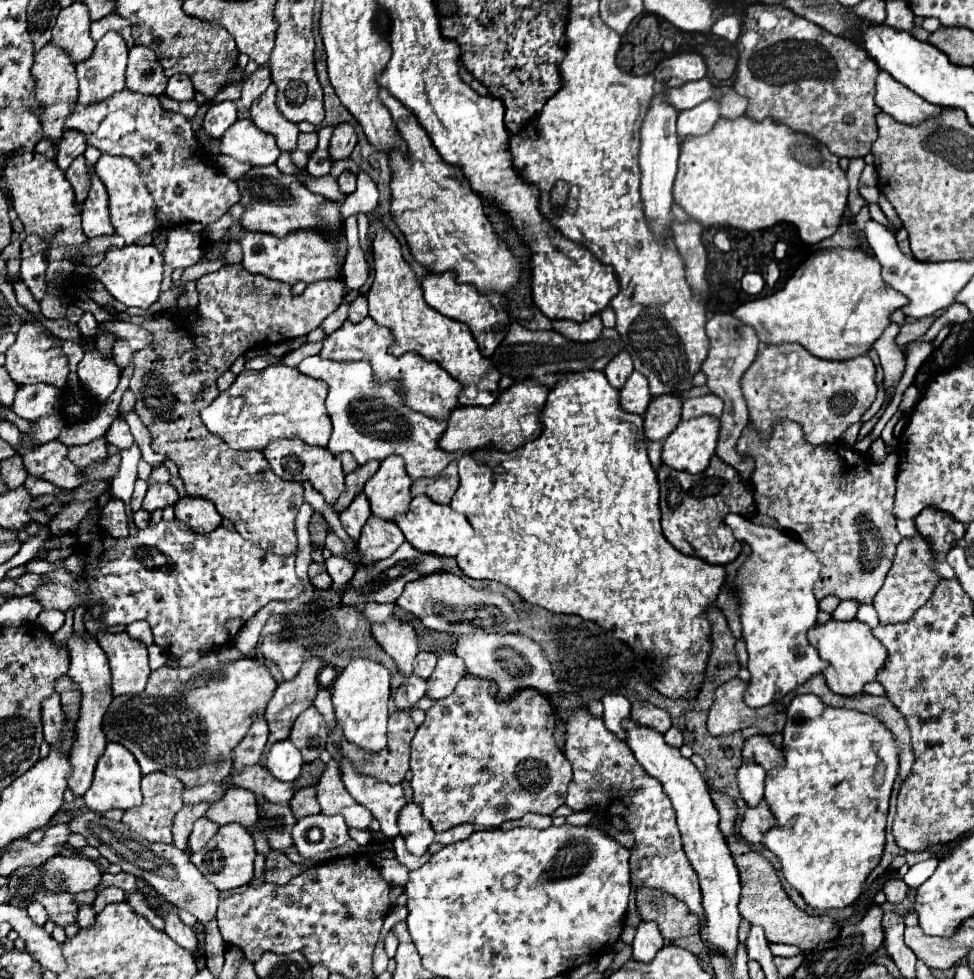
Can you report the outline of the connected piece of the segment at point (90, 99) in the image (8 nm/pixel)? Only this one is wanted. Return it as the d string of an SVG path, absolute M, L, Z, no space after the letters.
M108 32L94 48L92 56L84 62L76 64L76 74L78 74L78 102L80 104L94 104L102 102L104 98L110 98L116 92L122 92L124 86L124 70L128 62L128 48L126 42L120 34Z

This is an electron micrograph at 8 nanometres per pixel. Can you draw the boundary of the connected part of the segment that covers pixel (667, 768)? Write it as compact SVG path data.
M632 718L622 722L622 728L626 730L626 744L640 762L640 766L656 780L662 782L664 794L670 798L676 816L678 816L678 828L682 834L682 846L684 852L696 870L700 878L702 888L702 910L704 910L704 926L700 930L700 936L704 942L716 952L726 956L730 962L734 960L736 948L738 948L738 926L742 922L742 916L738 912L738 900L740 900L740 880L736 864L730 856L730 850L726 846L726 840L718 828L720 816L718 810L710 798L708 786L700 774L700 770L680 754L678 748L672 748L664 742L664 734L640 726Z

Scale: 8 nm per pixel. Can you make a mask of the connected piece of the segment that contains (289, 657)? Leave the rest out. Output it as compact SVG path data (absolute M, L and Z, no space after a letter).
M266 636L262 640L260 652L264 654L264 658L274 660L278 664L278 668L284 674L284 680L294 678L300 672L304 658L310 654L304 646L296 646L296 642L288 640L278 640L276 636Z

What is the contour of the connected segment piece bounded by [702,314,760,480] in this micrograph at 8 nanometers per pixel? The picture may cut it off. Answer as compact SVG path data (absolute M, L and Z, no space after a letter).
M732 314L712 316L712 320L708 320L708 324L706 324L706 334L710 338L710 352L708 352L708 358L702 364L702 372L708 376L706 386L710 388L710 392L724 400L724 414L720 418L722 428L720 428L716 454L726 464L736 468L742 480L750 480L750 476L754 472L754 460L742 456L736 450L736 442L742 436L744 426L748 426L748 406L746 406L746 400L744 400L742 390L740 390L740 378L748 370L748 366L754 362L760 342L758 342L758 336L752 330L752 326L746 326L744 322L736 320Z

